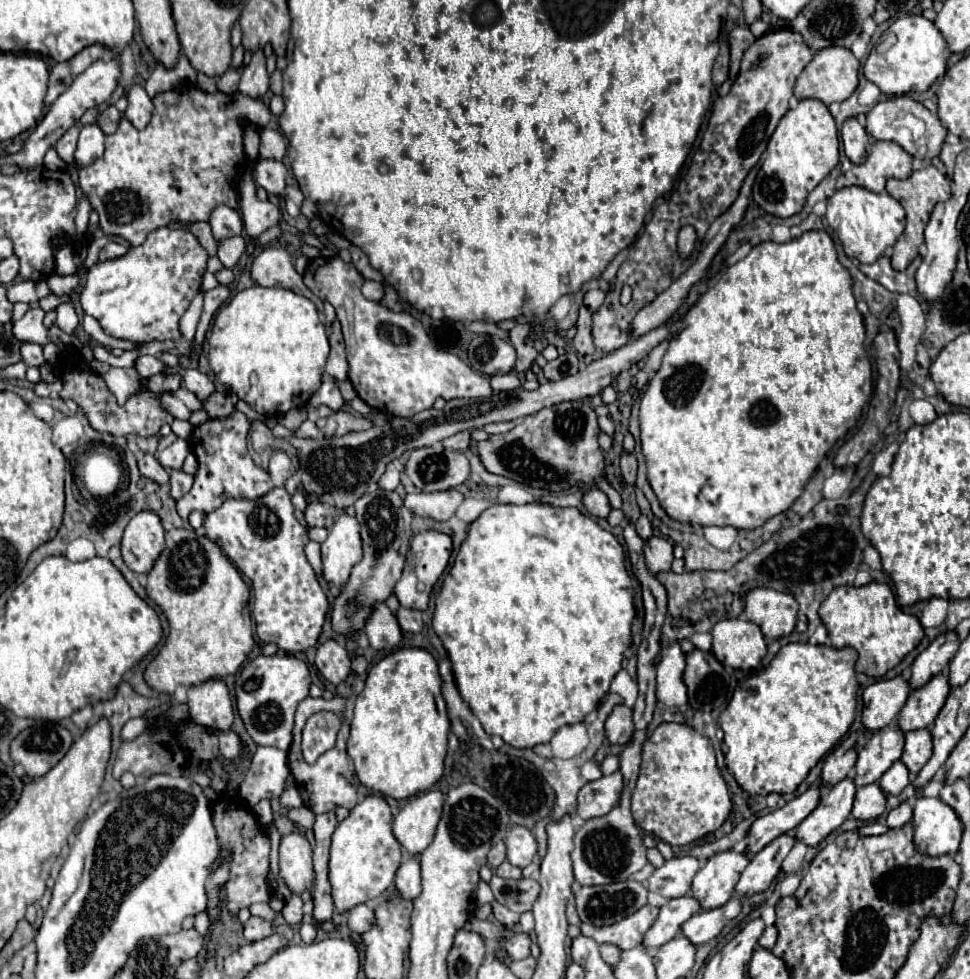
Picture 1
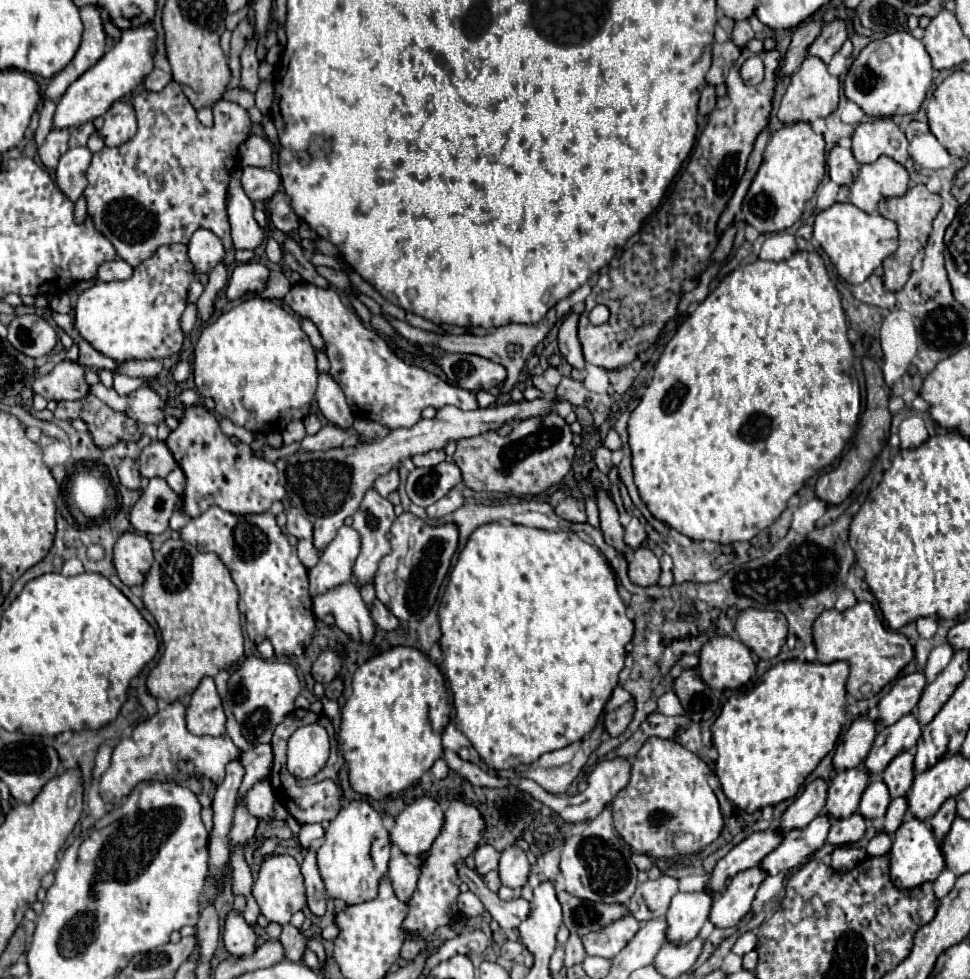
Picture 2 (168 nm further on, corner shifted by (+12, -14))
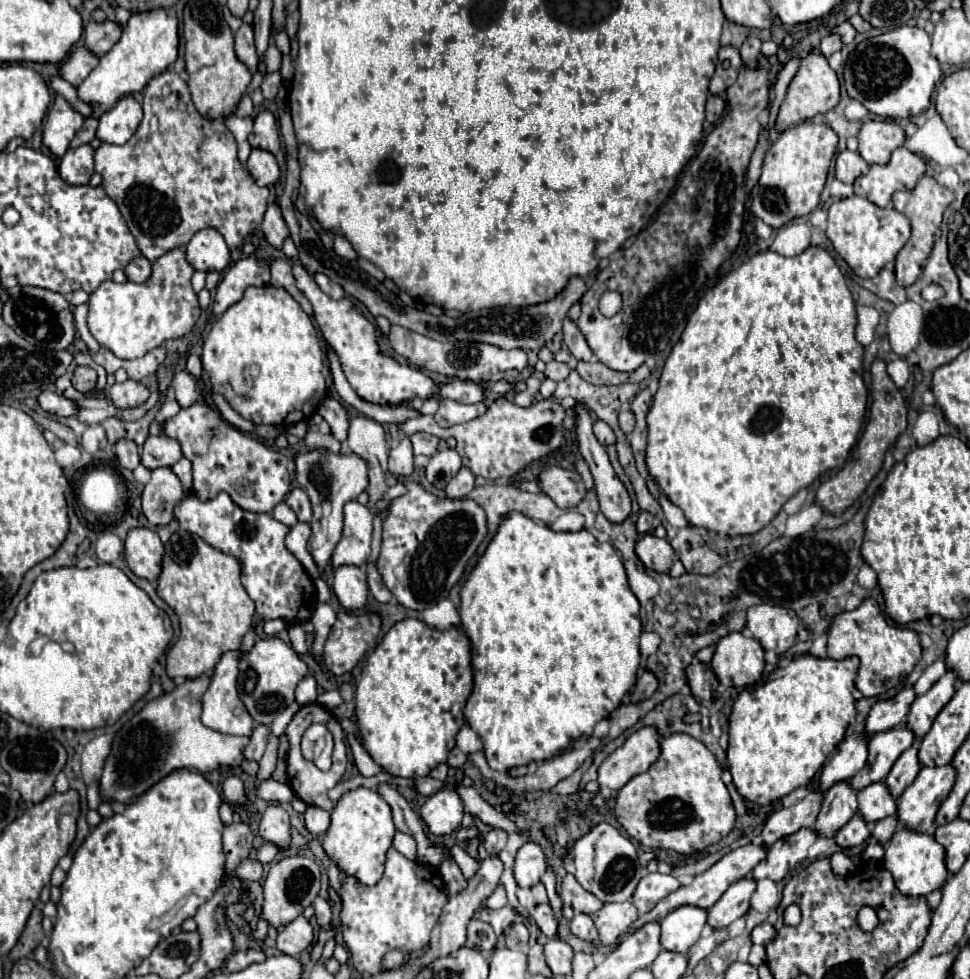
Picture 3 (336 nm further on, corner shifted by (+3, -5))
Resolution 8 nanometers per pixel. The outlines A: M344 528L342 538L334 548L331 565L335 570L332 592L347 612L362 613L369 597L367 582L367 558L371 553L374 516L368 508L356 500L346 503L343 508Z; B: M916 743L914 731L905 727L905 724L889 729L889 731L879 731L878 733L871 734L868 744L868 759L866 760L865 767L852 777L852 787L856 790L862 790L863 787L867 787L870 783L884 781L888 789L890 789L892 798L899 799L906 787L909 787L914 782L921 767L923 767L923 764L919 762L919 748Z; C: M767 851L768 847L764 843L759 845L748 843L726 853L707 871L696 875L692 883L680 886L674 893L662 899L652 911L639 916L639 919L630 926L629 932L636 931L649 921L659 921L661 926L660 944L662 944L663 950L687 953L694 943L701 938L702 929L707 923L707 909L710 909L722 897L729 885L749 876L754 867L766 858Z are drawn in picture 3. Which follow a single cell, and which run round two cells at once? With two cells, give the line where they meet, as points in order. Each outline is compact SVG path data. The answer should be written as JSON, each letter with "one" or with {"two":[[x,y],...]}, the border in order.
{"A":{"two":[[365,567],[342,564],[335,570]]},"B":{"two":[[915,745],[913,744],[908,747],[897,758],[884,777],[884,780]]},"C":{"two":[[706,909],[701,906],[681,904],[673,908],[660,922]]}}

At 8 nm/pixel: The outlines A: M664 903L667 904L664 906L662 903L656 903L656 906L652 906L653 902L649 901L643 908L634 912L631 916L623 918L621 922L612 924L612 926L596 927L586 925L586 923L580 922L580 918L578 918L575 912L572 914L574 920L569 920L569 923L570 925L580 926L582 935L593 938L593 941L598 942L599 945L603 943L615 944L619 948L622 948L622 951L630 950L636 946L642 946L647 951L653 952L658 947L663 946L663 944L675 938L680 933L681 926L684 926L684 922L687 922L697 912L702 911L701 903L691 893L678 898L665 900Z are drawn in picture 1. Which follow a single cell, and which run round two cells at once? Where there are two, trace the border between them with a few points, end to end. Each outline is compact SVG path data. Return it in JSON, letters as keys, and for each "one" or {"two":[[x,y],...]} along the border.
{"A":{"two":[[659,904],[656,920],[644,934],[643,945]]}}

